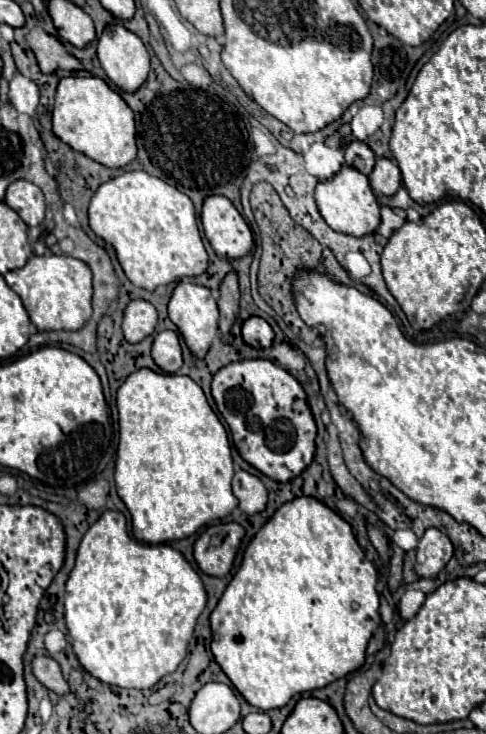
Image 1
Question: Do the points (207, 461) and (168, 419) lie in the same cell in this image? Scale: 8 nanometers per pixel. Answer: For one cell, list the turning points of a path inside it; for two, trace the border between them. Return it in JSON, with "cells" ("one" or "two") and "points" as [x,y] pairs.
{"cells":"one","points":[[188,445]]}

